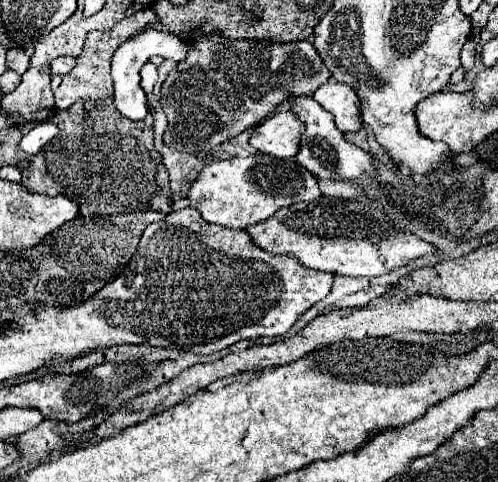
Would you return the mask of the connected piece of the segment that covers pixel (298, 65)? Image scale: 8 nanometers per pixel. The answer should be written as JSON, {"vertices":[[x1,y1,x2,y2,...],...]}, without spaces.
{"vertices":[[197,39,187,59,167,75,161,87,161,107,169,119,163,141,179,151,215,149,273,115,275,107,293,95,313,95,331,77,331,71,325,69,325,63,309,41,267,45,261,41,227,43,219,39]]}

